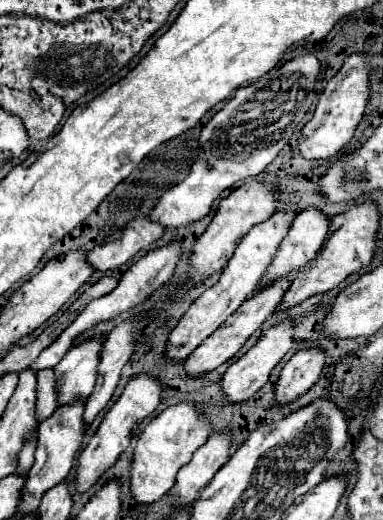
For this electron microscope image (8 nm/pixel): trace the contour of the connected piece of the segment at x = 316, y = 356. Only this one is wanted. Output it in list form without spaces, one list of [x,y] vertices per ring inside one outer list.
[[[320,348],[298,350],[280,372],[280,378],[274,388],[276,404],[290,404],[302,394],[306,394],[316,384],[322,366],[324,352]]]

